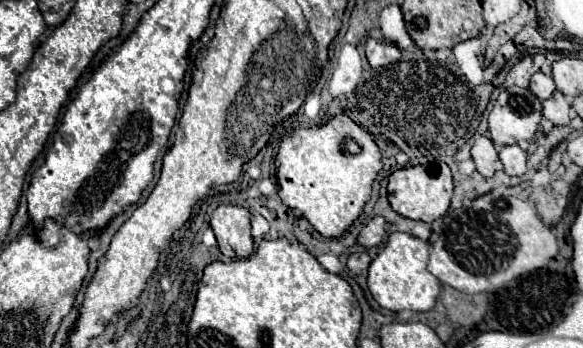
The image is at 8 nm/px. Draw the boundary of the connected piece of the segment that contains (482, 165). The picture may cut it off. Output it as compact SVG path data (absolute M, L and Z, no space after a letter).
M483 136L483 138L475 140L475 144L471 146L471 158L481 176L485 176L485 178L493 176L493 172L495 172L493 164L497 162L497 148L489 138Z

